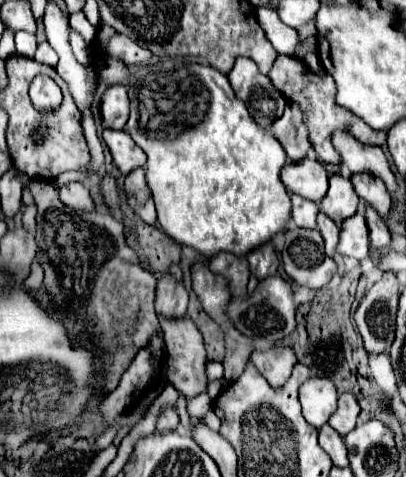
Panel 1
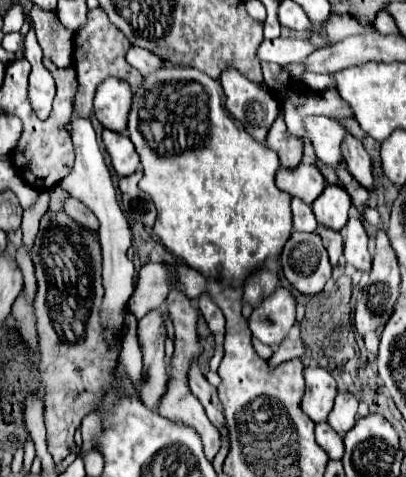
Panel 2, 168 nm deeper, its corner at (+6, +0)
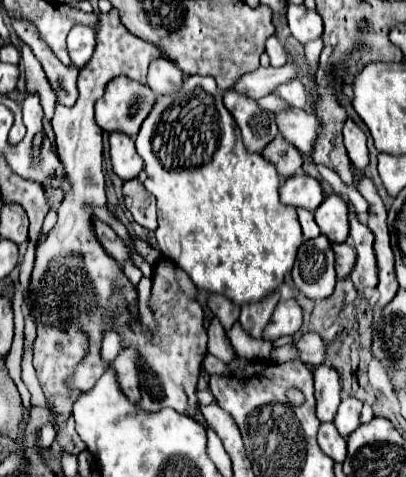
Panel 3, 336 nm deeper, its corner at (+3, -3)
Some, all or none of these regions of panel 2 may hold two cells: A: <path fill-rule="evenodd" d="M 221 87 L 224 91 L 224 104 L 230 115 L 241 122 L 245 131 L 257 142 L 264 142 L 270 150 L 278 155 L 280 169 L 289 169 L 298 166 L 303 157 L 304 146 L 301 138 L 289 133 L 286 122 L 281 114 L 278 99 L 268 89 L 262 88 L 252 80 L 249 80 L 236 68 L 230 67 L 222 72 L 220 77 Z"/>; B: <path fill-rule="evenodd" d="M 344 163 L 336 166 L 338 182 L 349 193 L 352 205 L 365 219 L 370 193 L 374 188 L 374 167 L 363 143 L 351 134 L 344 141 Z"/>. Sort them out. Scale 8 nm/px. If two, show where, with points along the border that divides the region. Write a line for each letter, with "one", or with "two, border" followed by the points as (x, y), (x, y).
A: two, border (280, 113), (266, 133), (266, 142)
B: two, border (345, 162), (345, 169), (370, 192)

